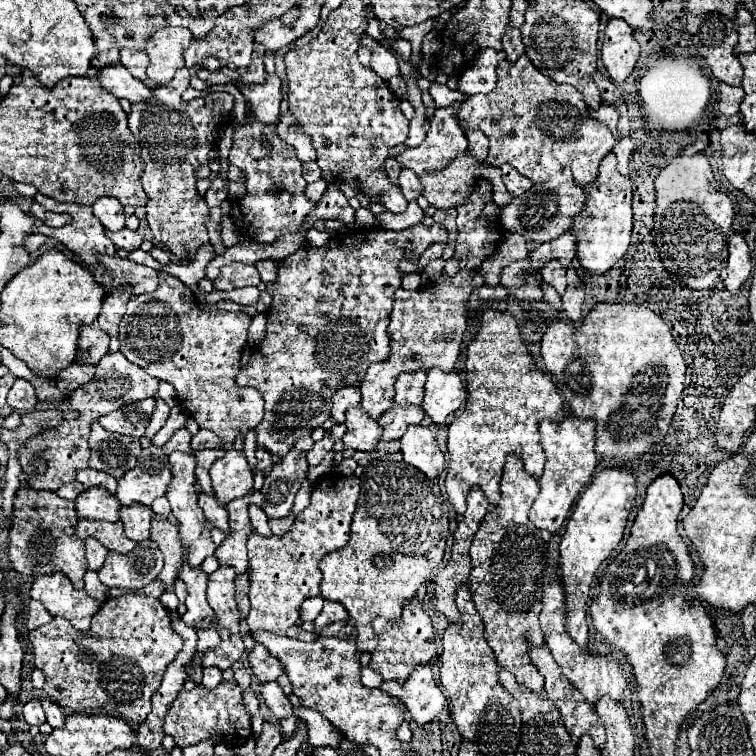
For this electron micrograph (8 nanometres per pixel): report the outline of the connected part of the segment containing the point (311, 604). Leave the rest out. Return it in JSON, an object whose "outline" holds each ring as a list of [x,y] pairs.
{"outline":[[[316,596],[316,598],[310,598],[310,600],[304,600],[302,606],[300,606],[300,618],[306,622],[306,620],[316,620],[318,612],[322,610],[322,602],[324,598],[322,596]]]}

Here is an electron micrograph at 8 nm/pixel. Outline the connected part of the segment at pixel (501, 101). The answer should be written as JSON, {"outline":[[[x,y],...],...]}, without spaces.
{"outline":[[[528,56],[498,64],[496,88],[482,96],[474,94],[462,104],[462,130],[480,130],[490,140],[486,162],[490,166],[510,164],[532,182],[546,182],[562,168],[570,168],[576,184],[592,184],[600,160],[612,150],[616,138],[610,128],[594,120],[582,94],[548,80]]]}

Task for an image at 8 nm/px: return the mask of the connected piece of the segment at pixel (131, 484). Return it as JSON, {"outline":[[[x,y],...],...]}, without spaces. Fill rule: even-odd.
{"outline":[[[148,446],[142,450],[136,468],[128,470],[118,480],[116,498],[126,506],[134,502],[150,506],[158,496],[166,494],[168,480],[170,480],[168,456],[162,452],[162,448]]]}

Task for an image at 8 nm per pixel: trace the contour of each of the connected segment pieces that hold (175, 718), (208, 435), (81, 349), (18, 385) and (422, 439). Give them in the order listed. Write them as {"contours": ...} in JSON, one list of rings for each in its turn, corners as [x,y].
{"contours":[[[[222,680],[212,690],[206,690],[202,684],[198,684],[194,690],[182,692],[176,698],[176,704],[172,704],[168,720],[164,720],[164,734],[172,736],[178,748],[186,748],[202,740],[212,740],[214,744],[226,746],[234,744],[234,748],[244,744],[252,736],[252,728],[250,714],[242,704],[242,690],[234,680]]],[[[200,430],[196,436],[192,436],[190,448],[192,448],[194,452],[198,452],[198,450],[202,450],[202,448],[206,448],[206,446],[216,448],[216,446],[222,446],[222,444],[220,444],[218,436],[216,436],[214,432],[210,432],[210,430]]],[[[85,325],[80,328],[76,364],[92,364],[97,366],[100,358],[109,353],[110,337],[97,325]]],[[[18,378],[8,392],[8,404],[18,412],[32,412],[38,404],[34,386],[28,380]]],[[[412,426],[406,430],[406,434],[400,438],[402,442],[402,454],[404,460],[410,466],[418,466],[420,470],[424,470],[424,466],[428,464],[430,454],[434,452],[434,464],[446,464],[446,458],[442,454],[442,450],[436,444],[436,438],[432,436],[430,428],[426,426]]]]}

